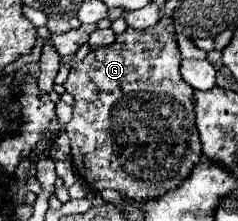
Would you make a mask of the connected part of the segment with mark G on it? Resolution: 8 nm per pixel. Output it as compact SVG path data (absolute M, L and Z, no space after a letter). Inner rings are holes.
M163 17L146 30L128 27L116 35L114 43L91 49L83 61L71 67L63 87L73 95L75 105L65 133L71 139L73 165L93 191L115 189L127 199L135 201L161 197L163 193L179 187L199 163L201 141L195 127L193 89L183 81L179 63L181 53L173 31L173 21L171 17Z

